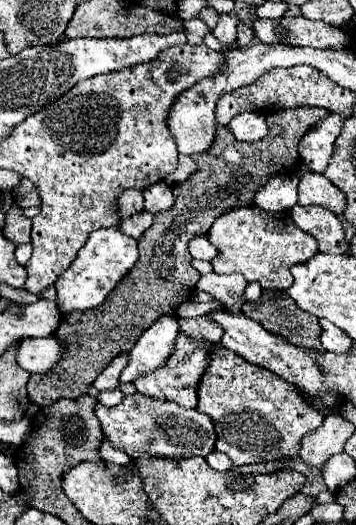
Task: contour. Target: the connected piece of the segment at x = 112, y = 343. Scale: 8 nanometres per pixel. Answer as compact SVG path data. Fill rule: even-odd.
M292 108L292 110L282 110L282 112L272 112L266 116L266 124L268 124L268 134L258 140L258 142L238 142L234 138L234 134L226 128L226 126L216 126L216 138L210 150L202 152L202 154L194 154L192 160L198 164L198 170L184 182L174 184L172 186L172 194L176 196L176 202L170 210L166 212L158 212L154 214L154 222L152 226L142 234L142 238L138 240L138 250L140 250L140 258L134 264L134 268L118 282L118 286L108 294L108 298L104 300L102 306L98 306L96 310L86 310L86 312L70 312L62 316L62 322L58 326L58 330L54 332L54 336L60 340L60 344L64 346L64 354L60 358L60 362L46 374L32 374L28 380L28 398L30 402L36 402L38 406L48 406L54 404L60 398L78 398L80 394L86 392L86 388L96 380L96 376L100 374L100 370L104 370L104 366L108 366L108 362L120 354L120 352L128 352L132 350L132 346L136 344L136 340L152 326L152 322L164 314L176 314L176 308L190 300L194 296L196 290L196 282L200 278L200 272L192 268L190 260L192 254L188 252L188 242L196 236L208 234L212 222L232 210L232 208L240 208L240 206L250 206L254 192L266 184L270 174L294 174L296 164L300 162L298 156L298 142L300 138L322 118L326 116L328 110L324 108Z

